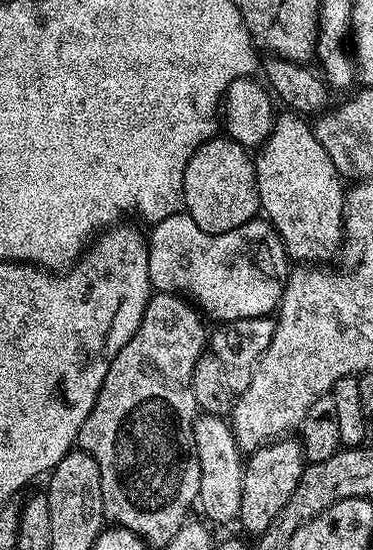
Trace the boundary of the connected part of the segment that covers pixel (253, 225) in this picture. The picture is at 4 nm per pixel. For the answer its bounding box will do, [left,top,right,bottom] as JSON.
[149,211,290,322]

